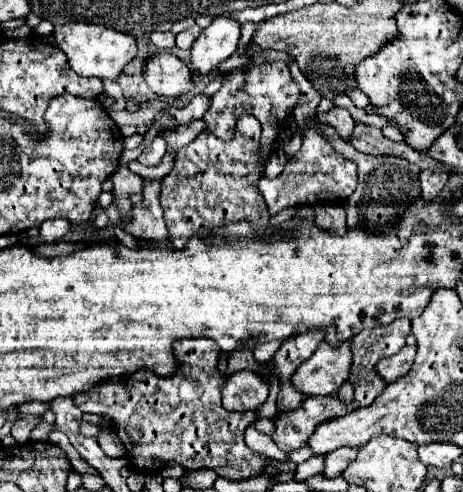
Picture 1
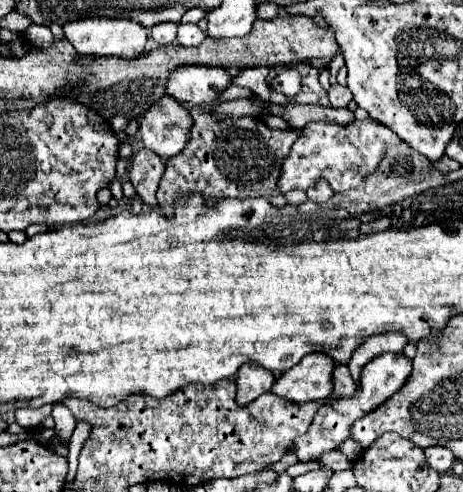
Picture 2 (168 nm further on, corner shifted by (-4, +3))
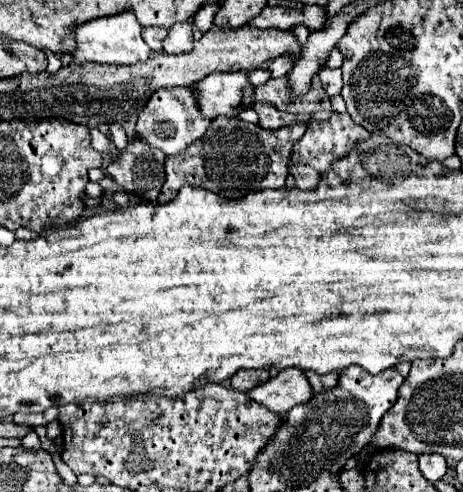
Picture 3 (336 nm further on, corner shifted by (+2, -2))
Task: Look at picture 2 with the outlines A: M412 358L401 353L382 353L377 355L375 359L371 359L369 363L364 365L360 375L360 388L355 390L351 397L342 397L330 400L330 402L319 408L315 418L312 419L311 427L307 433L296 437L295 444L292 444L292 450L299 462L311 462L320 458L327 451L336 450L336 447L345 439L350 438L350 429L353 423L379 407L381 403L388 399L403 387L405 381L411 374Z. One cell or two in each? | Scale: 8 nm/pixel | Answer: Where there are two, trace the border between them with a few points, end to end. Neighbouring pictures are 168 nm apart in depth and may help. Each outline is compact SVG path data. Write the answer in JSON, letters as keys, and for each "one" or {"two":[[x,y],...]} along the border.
{"A":"one"}

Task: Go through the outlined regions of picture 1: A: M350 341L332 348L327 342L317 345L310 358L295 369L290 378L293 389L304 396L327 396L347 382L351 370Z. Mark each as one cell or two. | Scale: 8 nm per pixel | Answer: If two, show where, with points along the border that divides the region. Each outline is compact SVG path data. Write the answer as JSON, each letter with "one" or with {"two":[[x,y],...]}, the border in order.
{"A":"one"}

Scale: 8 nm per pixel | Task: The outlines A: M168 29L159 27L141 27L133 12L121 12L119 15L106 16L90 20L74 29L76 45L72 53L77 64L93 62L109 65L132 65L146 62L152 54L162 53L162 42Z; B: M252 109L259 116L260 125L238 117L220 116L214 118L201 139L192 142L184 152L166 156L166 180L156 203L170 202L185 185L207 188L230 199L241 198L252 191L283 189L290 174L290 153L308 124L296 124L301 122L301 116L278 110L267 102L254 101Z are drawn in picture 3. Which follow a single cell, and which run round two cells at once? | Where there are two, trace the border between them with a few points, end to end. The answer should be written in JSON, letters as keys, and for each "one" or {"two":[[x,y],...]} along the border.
{"A":{"two":[[142,27],[142,39],[153,53]]},"B":{"two":[[260,124],[266,129],[277,129],[290,123],[295,124]]}}

